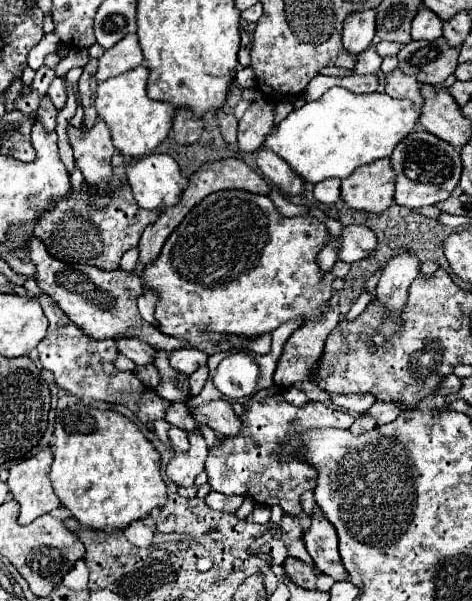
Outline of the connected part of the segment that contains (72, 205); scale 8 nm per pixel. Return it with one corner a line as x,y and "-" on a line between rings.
122,185
110,193
110,203
100,209
92,205
92,193
82,187
78,193
68,193
62,197
54,209
44,211
36,219
34,235
46,245
48,253
54,259
64,263
86,263
102,271
114,271
120,265
124,251
138,245
142,231
158,219
160,213
140,207
132,199
128,185

